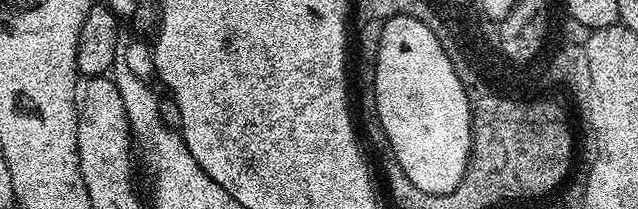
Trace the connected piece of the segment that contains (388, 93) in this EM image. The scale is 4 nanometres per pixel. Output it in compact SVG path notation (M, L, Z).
M394 16L382 24L383 32L380 30L377 35L377 50L373 64L373 70L375 70L375 88L373 88L375 113L383 127L383 139L391 146L390 154L401 165L401 169L405 169L405 177L409 177L409 181L413 181L413 185L417 185L417 189L425 189L425 193L449 193L453 189L457 189L458 182L461 181L471 156L470 105L466 99L465 89L461 87L461 82L454 72L454 65L442 47L442 38L437 34L436 28L434 26L431 28L431 26L430 22L423 22L417 17L409 16Z

